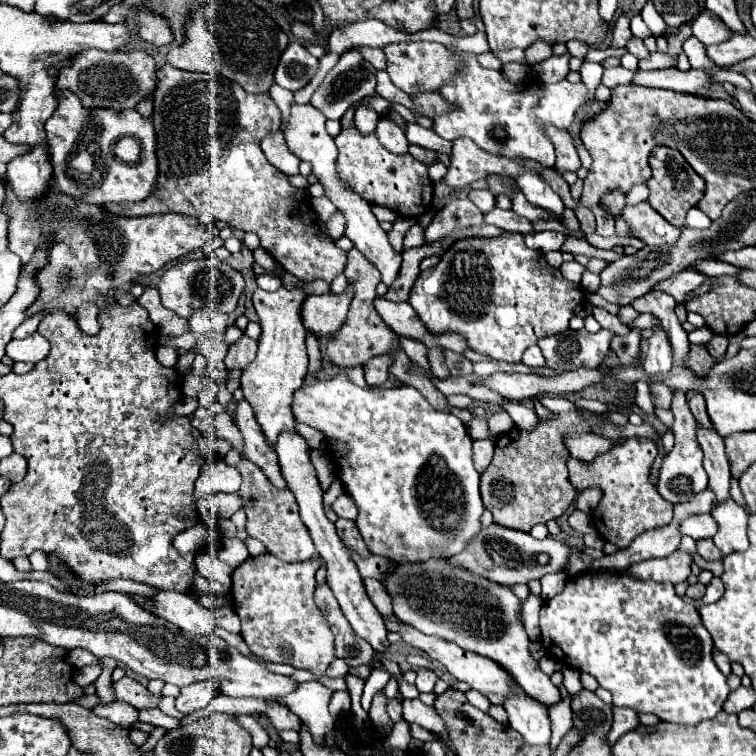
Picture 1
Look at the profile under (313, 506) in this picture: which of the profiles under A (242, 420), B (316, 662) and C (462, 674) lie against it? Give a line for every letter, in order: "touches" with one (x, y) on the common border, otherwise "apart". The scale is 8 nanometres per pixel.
A: touches (280, 467)
B: touches (319, 555)
C: touches (384, 625)

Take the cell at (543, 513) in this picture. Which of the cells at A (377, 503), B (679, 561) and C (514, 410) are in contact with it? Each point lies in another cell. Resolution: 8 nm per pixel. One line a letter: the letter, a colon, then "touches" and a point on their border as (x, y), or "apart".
A: touches (480, 493)
B: apart
C: touches (529, 430)

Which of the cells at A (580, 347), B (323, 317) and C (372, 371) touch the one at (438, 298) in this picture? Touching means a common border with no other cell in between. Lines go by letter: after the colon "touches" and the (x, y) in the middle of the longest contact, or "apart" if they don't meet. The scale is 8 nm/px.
A: touches (552, 335)
B: apart
C: apart

